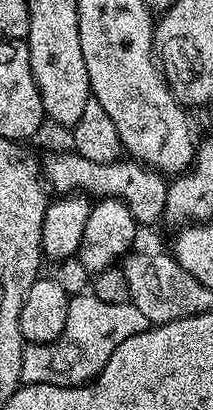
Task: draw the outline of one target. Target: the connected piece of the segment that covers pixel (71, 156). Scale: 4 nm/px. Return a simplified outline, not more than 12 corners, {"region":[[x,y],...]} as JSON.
{"region":[[54,152],[58,194],[117,198],[139,225],[164,217],[167,177],[133,158],[101,164]]}

